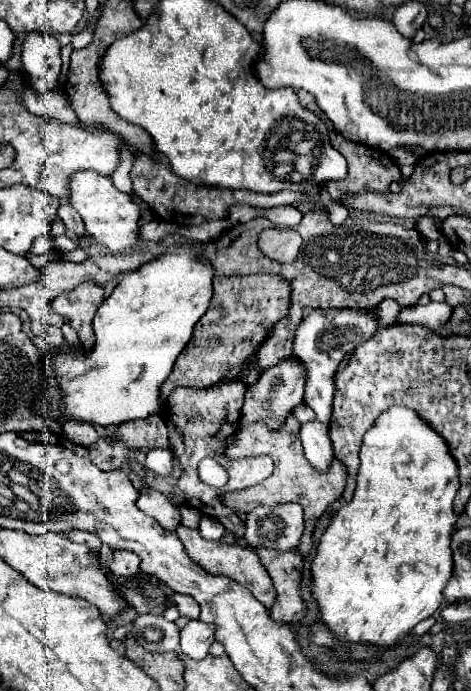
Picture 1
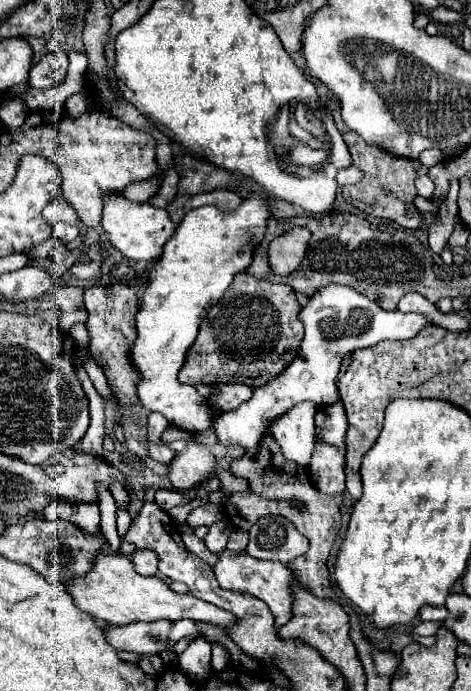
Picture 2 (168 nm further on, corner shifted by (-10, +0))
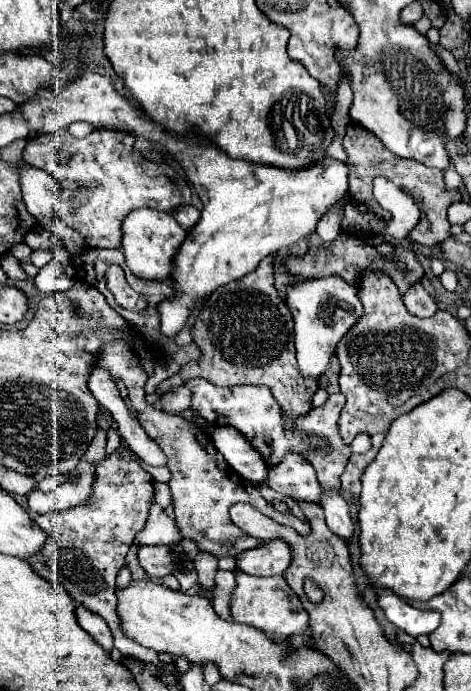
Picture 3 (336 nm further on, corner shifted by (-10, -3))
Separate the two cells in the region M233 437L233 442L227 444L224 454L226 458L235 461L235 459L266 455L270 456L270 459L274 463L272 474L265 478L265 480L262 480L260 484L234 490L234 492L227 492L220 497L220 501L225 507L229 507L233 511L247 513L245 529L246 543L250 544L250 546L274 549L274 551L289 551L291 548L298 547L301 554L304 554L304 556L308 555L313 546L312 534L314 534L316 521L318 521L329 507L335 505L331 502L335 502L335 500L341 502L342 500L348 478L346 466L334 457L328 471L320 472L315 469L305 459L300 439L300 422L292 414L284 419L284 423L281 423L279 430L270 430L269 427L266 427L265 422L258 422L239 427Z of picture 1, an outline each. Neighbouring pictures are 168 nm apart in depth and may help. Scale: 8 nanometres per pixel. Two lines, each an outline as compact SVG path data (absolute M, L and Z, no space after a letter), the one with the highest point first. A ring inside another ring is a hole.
M292 414L284 419L284 423L281 423L279 430L270 430L269 427L266 427L265 422L258 422L239 427L233 437L233 442L227 444L224 454L226 458L235 461L235 459L248 457L270 456L270 459L274 463L274 470L260 484L234 490L234 492L224 493L220 497L221 503L233 511L242 511L245 513L252 512L259 505L275 506L281 503L300 504L305 515L305 531L298 544L298 549L304 556L308 555L313 546L312 534L314 534L316 521L318 521L329 507L335 505L331 502L335 502L335 500L341 502L342 500L348 478L346 466L334 457L328 471L320 472L315 469L305 459L300 439L300 422Z
M298 503L259 505L246 519L246 543L274 551L298 547L305 531L304 510Z

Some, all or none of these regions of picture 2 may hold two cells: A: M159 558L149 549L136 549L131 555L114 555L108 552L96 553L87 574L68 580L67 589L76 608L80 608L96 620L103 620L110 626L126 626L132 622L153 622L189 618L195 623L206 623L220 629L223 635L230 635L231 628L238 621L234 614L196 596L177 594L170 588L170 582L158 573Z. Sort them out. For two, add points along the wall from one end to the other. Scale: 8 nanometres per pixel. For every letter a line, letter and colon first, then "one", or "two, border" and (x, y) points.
A: two, border (129, 556), (131, 563), (139, 573), (143, 575), (158, 575)

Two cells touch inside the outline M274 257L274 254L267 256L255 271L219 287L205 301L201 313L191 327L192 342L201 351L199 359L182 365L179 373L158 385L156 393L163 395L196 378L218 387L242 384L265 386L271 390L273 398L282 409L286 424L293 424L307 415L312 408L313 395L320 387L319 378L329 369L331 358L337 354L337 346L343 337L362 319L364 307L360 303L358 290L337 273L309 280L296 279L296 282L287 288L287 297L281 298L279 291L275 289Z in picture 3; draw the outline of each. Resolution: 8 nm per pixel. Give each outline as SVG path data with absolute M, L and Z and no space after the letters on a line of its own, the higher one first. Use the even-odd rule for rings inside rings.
M271 254L265 258L262 263L259 263L259 266L252 273L247 273L247 275L241 277L241 279L237 279L236 281L231 281L231 283L226 283L223 287L219 287L218 290L215 290L214 293L205 301L205 305L203 305L203 309L201 309L201 313L197 315L195 319L195 324L191 327L191 335L193 336L193 343L196 345L196 348L200 349L201 355L199 359L196 361L190 361L185 363L185 365L181 366L181 370L179 373L173 375L173 377L169 377L162 381L160 385L158 385L156 389L156 393L167 393L172 391L172 389L176 389L179 386L183 386L185 382L189 380L196 380L196 378L201 378L204 381L208 381L208 383L213 383L213 385L218 387L232 387L235 385L255 385L255 386L265 386L268 390L271 390L273 394L273 398L276 399L276 403L279 404L280 409L282 409L282 416L284 422L286 424L293 424L296 420L300 420L300 418L304 418L305 415L312 408L312 400L313 395L318 388L320 387L318 382L308 381L303 376L301 376L299 372L298 366L298 358L296 356L296 347L294 340L294 321L293 316L291 316L291 311L285 300L281 298L279 291L275 289L275 277L274 277L274 254Z
M334 273L309 280L296 279L286 291L284 300L293 316L299 372L306 380L319 382L319 378L329 369L331 358L337 354L337 346L343 337L363 317L364 307L360 303L358 290Z

